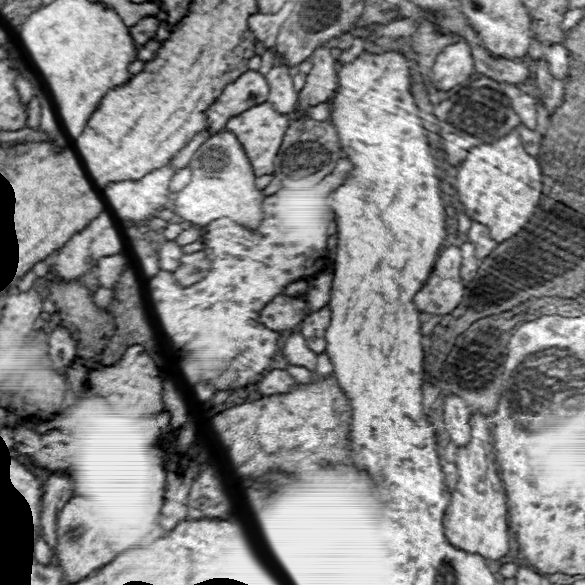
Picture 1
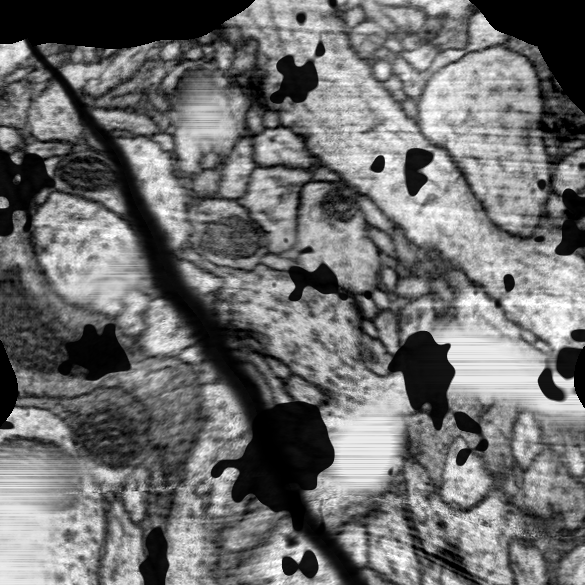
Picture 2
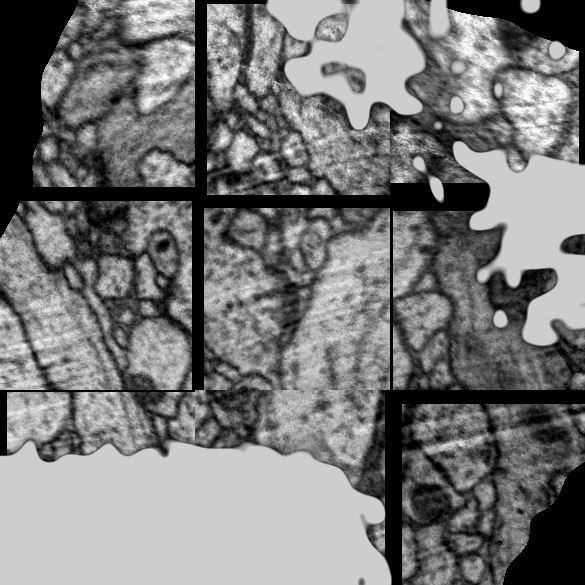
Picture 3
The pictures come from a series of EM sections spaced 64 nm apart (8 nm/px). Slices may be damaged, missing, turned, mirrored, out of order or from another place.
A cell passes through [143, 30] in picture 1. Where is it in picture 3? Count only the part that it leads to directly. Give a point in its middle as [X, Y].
[62, 446]

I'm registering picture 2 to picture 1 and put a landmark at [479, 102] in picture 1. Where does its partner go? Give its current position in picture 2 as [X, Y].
[86, 167]

